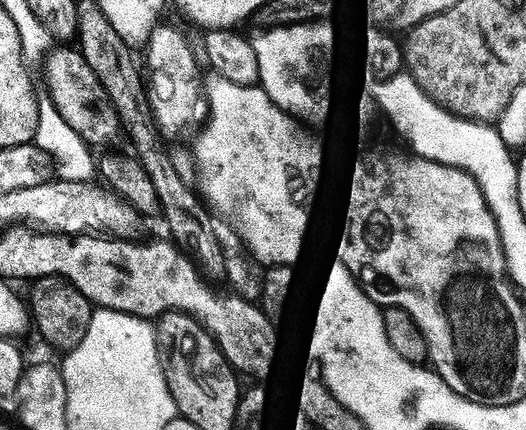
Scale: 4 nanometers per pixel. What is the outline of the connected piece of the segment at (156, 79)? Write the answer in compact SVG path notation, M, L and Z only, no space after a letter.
M165 22L157 23L152 29L146 45L148 68L152 73L146 76L146 104L152 113L157 132L168 136L172 142L188 142L200 132L209 117L202 79L196 70L196 56L188 49L188 40L176 28Z

